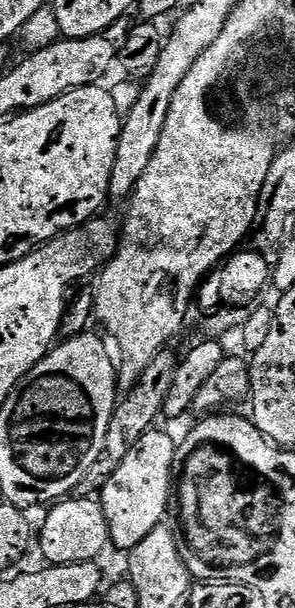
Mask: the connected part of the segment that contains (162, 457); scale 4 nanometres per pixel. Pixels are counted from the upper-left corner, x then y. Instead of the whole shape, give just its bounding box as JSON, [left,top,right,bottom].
[100,429,178,553]

